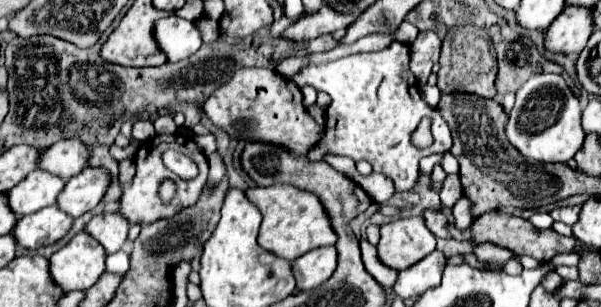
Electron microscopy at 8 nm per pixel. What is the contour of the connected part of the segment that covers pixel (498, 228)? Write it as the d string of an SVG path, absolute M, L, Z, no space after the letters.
M490 211L490 213L480 215L472 223L470 233L472 233L472 241L474 243L492 241L492 243L498 243L498 245L510 249L516 255L530 255L530 257L534 257L534 259L538 259L542 263L548 263L556 253L562 253L562 251L568 251L570 253L580 245L574 237L564 237L564 235L556 233L554 229L544 229L544 231L542 229L536 229L526 219L514 217L514 215L506 215L506 213L500 213L500 211Z

